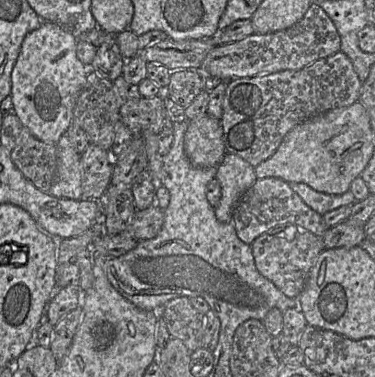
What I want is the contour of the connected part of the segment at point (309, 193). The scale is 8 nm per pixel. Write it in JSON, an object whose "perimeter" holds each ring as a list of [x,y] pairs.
{"perimeter":[[[289,183],[289,185],[305,204],[320,215],[342,206],[351,206],[356,201],[350,190],[341,195],[330,195],[318,192],[305,183]]]}

